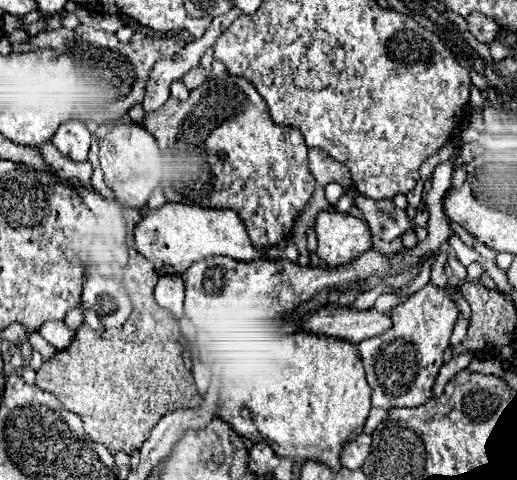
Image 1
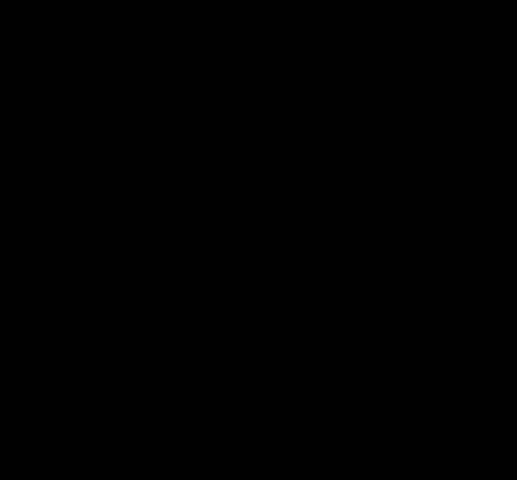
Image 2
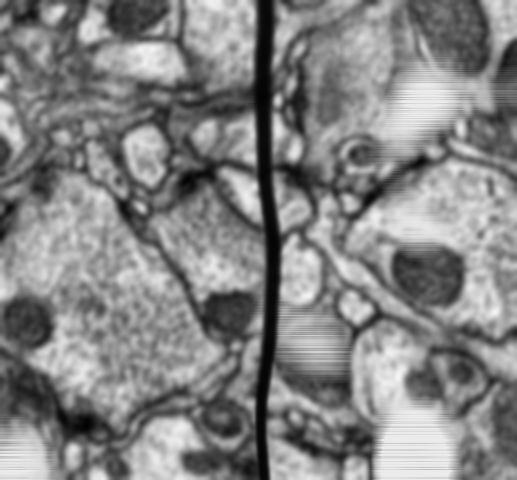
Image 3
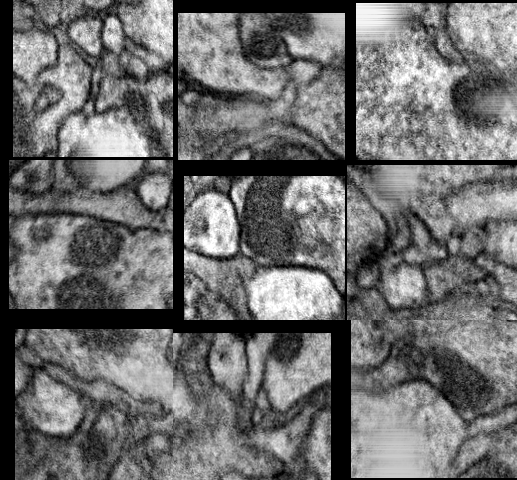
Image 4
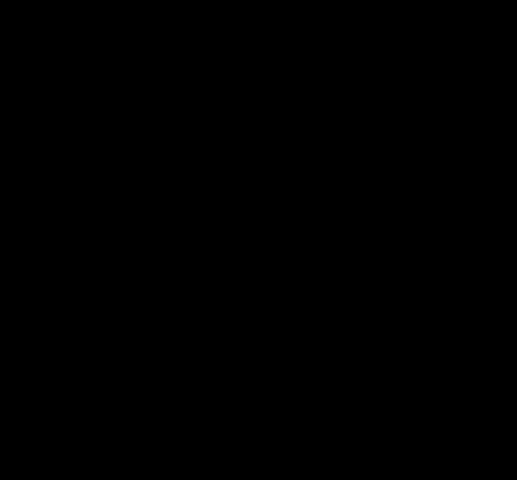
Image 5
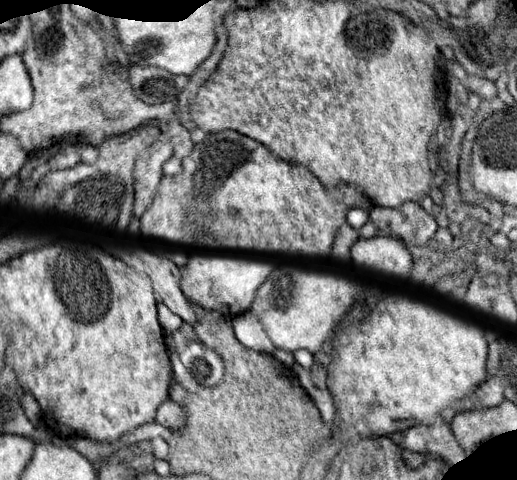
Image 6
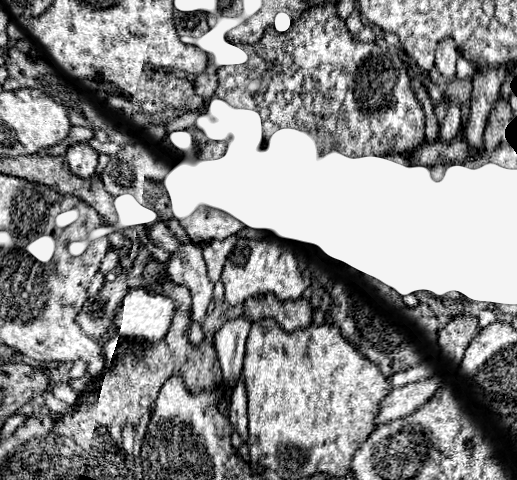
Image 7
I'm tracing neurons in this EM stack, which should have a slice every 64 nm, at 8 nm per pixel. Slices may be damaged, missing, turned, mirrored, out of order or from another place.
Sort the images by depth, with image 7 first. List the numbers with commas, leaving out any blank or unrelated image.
7, 4, 1, 6, 3

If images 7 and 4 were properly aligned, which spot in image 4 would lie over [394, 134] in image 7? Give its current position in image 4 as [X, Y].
[501, 148]

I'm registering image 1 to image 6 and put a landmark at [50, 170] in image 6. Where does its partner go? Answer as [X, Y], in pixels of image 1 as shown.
[88, 24]

